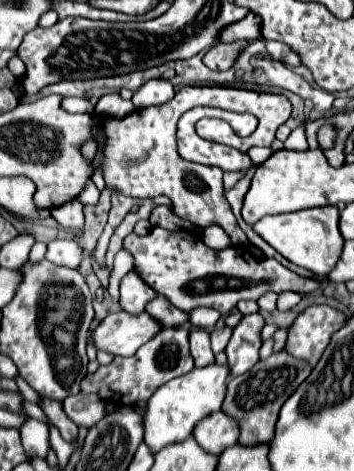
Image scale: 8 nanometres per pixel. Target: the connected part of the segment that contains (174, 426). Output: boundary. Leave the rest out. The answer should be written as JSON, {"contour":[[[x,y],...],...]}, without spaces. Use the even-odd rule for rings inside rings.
{"contour":[[[217,364],[205,368],[193,368],[191,372],[159,386],[147,400],[143,414],[145,444],[149,446],[149,450],[155,454],[167,444],[187,440],[201,418],[221,410],[225,388],[227,388],[227,366],[217,366]]]}

